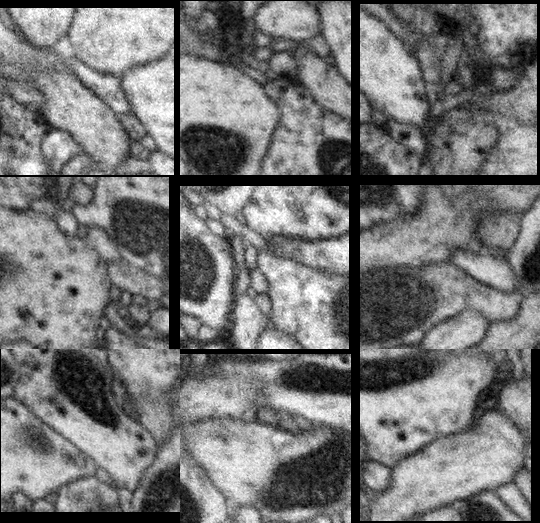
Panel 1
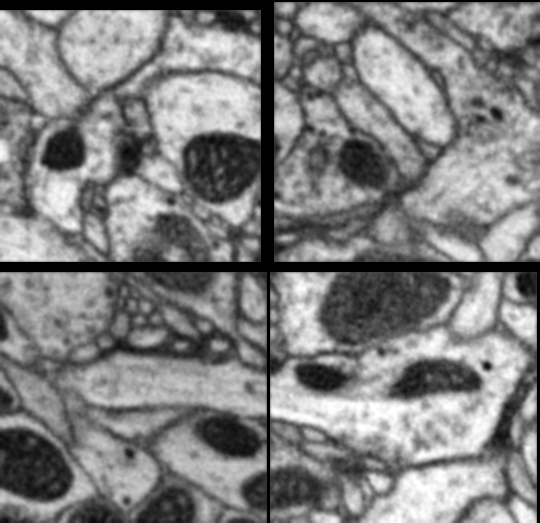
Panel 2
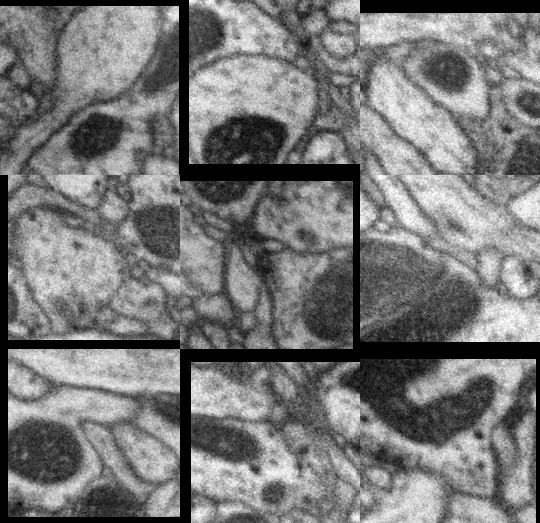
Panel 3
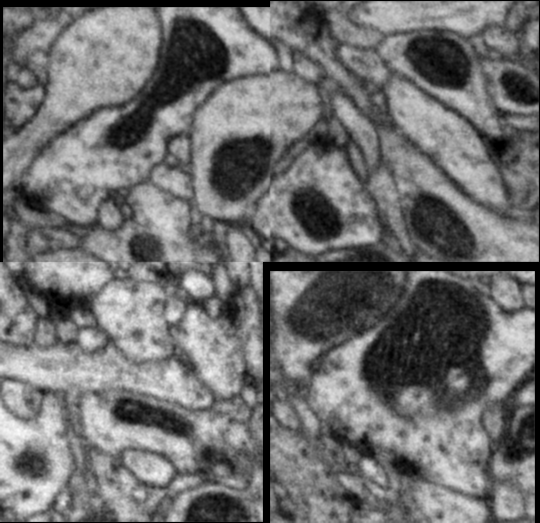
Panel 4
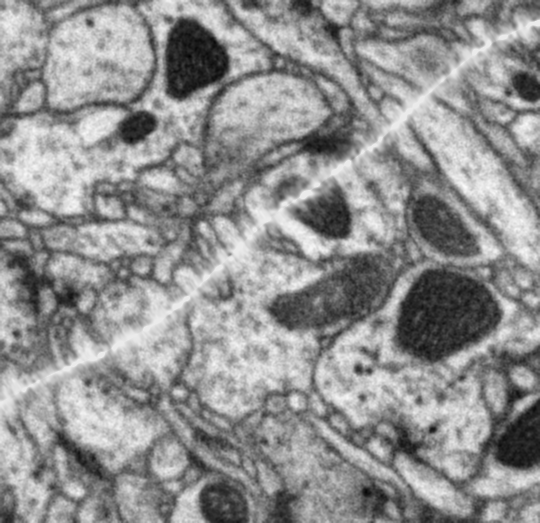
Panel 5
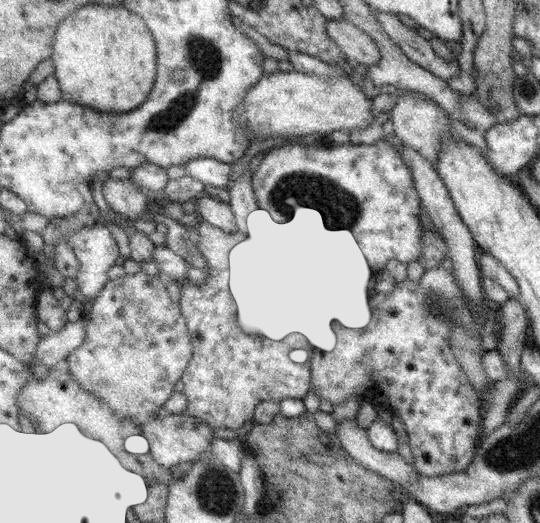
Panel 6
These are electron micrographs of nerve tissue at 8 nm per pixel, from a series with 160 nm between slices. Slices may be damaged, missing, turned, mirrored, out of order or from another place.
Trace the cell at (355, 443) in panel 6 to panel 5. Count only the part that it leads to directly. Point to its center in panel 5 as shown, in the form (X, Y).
(438, 494)

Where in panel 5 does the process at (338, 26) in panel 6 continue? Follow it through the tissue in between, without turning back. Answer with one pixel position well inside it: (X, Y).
(423, 60)

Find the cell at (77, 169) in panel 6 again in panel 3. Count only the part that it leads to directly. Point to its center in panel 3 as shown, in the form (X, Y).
(102, 145)

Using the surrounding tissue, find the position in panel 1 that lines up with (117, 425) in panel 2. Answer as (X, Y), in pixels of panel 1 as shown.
(120, 403)

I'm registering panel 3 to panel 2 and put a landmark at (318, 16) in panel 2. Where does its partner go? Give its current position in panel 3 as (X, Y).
(322, 3)

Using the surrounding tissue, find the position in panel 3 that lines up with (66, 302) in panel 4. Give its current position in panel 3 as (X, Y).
(82, 295)

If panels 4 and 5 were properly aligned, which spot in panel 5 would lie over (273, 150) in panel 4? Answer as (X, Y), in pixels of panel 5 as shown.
(270, 151)

